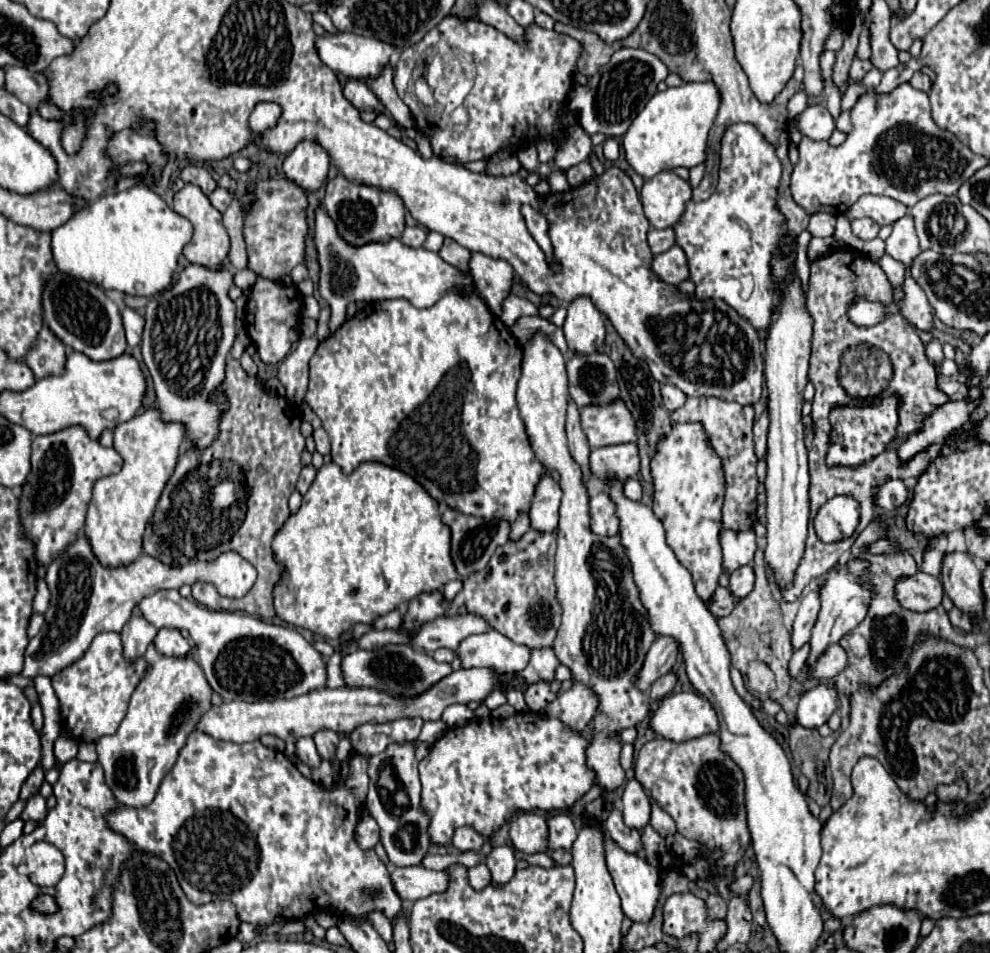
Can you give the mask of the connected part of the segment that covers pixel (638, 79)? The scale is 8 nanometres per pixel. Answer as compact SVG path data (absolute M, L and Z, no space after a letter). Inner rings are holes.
M620 49L612 55L610 63L600 67L596 75L588 79L588 85L576 85L568 99L568 109L580 109L580 125L588 135L604 133L606 137L624 135L636 119L636 115L644 109L644 103L652 99L657 91L664 91L667 85L664 81L668 77L668 67L652 53L644 49Z

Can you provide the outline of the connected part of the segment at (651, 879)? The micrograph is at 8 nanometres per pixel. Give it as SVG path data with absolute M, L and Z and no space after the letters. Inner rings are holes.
M608 837L608 851L606 851L606 863L608 863L608 871L614 879L616 891L622 899L622 911L628 919L632 919L634 923L646 923L652 919L654 915L654 907L658 903L660 897L660 875L658 871L642 857L632 855L622 851L620 847L616 847L616 843Z

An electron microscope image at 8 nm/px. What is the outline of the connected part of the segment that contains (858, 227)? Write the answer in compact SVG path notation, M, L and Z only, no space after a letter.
M868 217L852 221L852 231L860 239L874 239L878 235L878 229L880 229L880 225Z

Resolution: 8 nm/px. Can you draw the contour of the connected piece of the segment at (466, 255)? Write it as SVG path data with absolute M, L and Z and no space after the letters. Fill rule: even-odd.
M446 237L444 243L442 243L442 249L438 251L438 255L440 255L446 263L450 263L452 267L456 267L458 271L462 271L462 273L468 273L468 271L470 271L470 269L468 269L468 261L470 261L470 255L472 255L472 253L470 253L466 247L458 245L454 239Z

